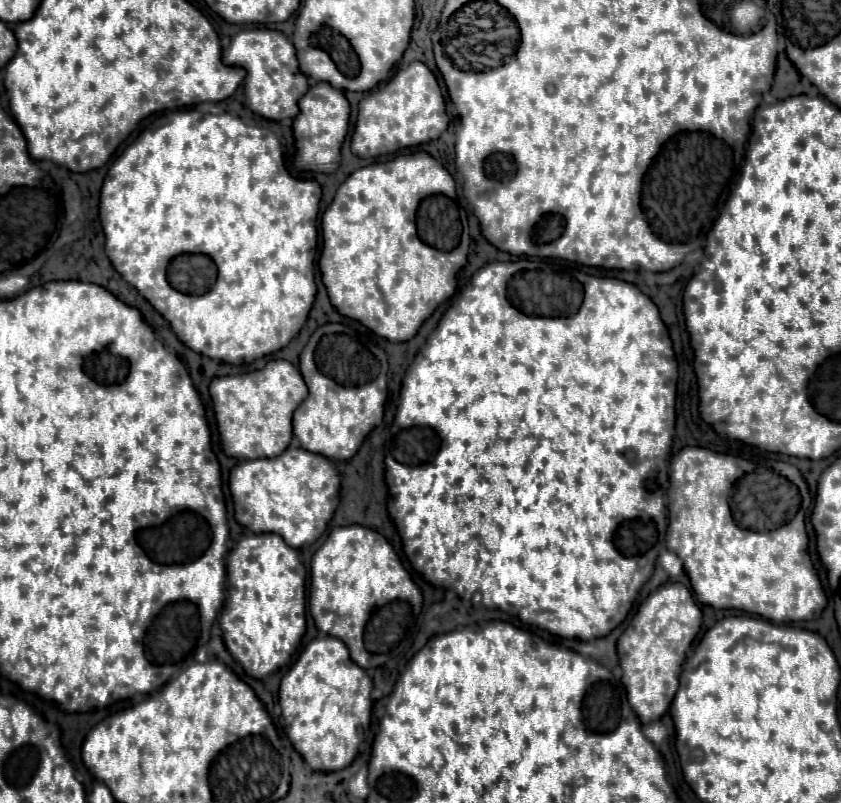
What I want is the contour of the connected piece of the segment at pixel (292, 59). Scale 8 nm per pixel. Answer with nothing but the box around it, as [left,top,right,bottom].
[222,29,308,121]

